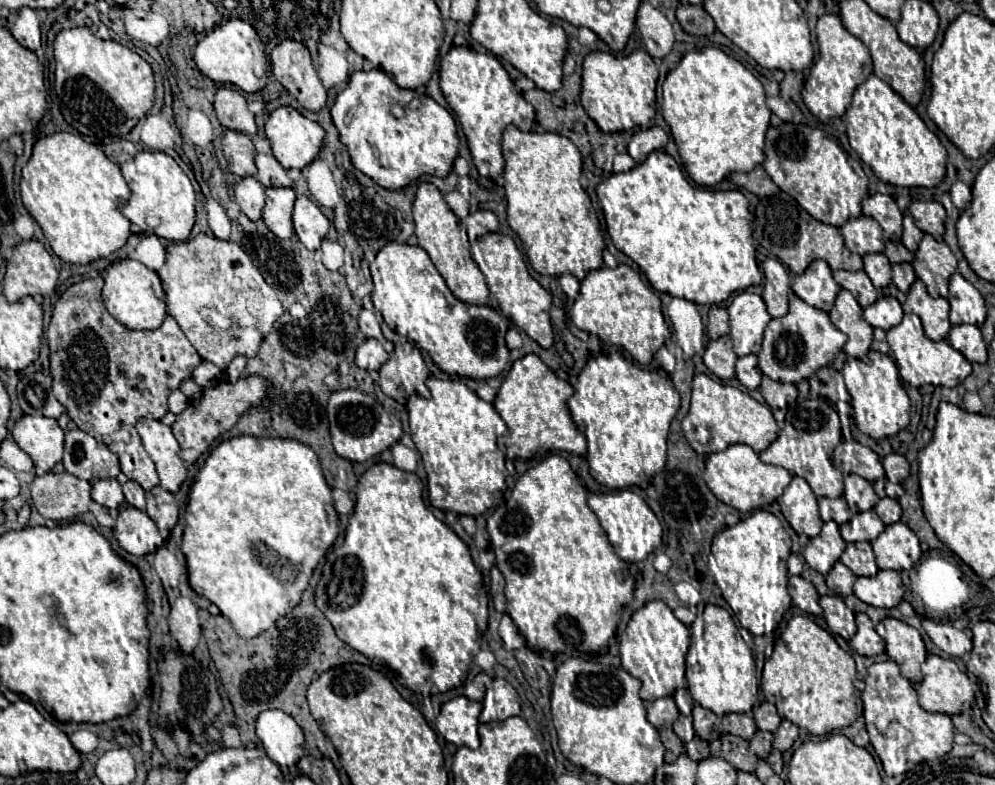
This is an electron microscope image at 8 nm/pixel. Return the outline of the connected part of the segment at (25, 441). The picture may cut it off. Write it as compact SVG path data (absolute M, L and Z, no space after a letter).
M24 415L16 421L12 435L18 447L32 457L38 475L50 471L58 461L62 461L64 431L56 419L42 415Z

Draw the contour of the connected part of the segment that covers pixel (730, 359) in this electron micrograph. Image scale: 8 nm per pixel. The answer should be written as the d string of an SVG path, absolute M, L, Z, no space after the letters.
M728 335L710 341L704 353L704 365L722 381L728 381L734 377L734 365L736 365L736 353L732 351L732 339Z

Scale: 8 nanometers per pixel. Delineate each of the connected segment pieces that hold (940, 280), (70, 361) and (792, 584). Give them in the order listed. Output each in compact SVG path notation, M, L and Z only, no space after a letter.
M924 235L914 255L912 267L916 277L924 281L930 297L948 297L948 281L956 273L956 257L946 243Z
M98 275L94 279L84 279L70 285L62 297L56 301L52 311L52 321L46 331L50 345L50 373L52 373L52 391L56 399L66 407L70 419L86 433L102 441L112 453L120 459L122 473L138 481L146 491L160 483L156 467L146 453L140 435L136 431L136 421L142 417L164 417L168 413L168 393L178 389L184 377L192 375L192 369L200 365L202 357L196 353L192 343L184 337L182 329L168 315L164 323L154 331L134 331L118 323L102 303L102 285L104 279Z
M790 577L788 579L788 591L790 591L790 597L792 601L806 613L810 615L822 615L822 609L818 605L818 599L820 595L816 593L814 585L808 583L806 579L802 577Z

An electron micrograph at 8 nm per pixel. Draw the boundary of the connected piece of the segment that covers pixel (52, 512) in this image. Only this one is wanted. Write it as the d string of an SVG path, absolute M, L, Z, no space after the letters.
M46 473L32 481L32 501L44 519L70 521L88 511L90 483L68 473Z

